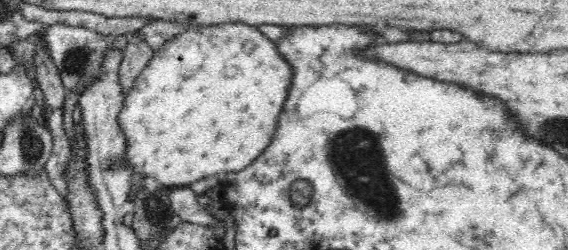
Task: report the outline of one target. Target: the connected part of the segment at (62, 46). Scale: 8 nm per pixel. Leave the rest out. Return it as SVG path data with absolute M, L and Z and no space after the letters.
M67 24L49 25L44 32L46 51L53 63L57 66L62 82L67 85L68 93L76 87L81 88L79 96L94 79L99 77L99 68L108 50L121 50L124 52L128 46L132 33L127 34L100 34L95 30L88 30L83 26L68 26Z

